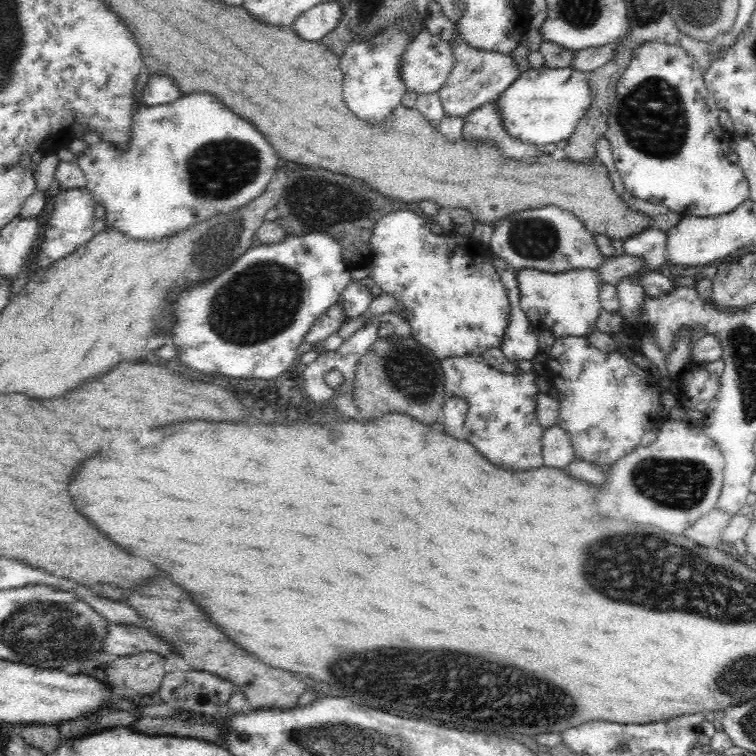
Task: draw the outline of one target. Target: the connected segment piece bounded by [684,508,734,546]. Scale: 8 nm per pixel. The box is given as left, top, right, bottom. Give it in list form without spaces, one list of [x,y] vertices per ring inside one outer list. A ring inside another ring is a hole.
[[[716,508],[701,516],[684,531],[684,536],[694,540],[700,546],[710,546],[720,540],[723,530],[734,514],[726,514],[723,510]]]

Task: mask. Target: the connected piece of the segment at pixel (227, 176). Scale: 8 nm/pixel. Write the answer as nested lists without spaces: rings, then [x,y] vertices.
[[[204,92],[184,95],[166,105],[141,105],[132,120],[129,149],[119,152],[114,145],[99,141],[90,145],[76,162],[87,178],[86,187],[95,204],[104,207],[104,232],[116,230],[131,240],[164,240],[217,214],[241,210],[264,192],[281,160],[249,121],[234,114],[216,96]]]

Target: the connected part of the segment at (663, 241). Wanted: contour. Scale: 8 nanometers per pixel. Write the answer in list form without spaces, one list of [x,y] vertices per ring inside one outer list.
[[[649,227],[625,240],[626,255],[637,256],[645,260],[646,264],[640,273],[654,271],[654,268],[664,264],[664,254],[667,251],[668,234]]]

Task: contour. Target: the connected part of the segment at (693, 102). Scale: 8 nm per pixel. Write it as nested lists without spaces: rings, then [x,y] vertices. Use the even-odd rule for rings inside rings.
[[[642,42],[633,50],[630,64],[614,84],[614,99],[605,133],[625,190],[640,200],[664,205],[681,217],[708,218],[728,214],[749,199],[748,181],[743,171],[728,158],[733,134],[720,126],[721,109],[702,78],[698,62],[679,44]]]

